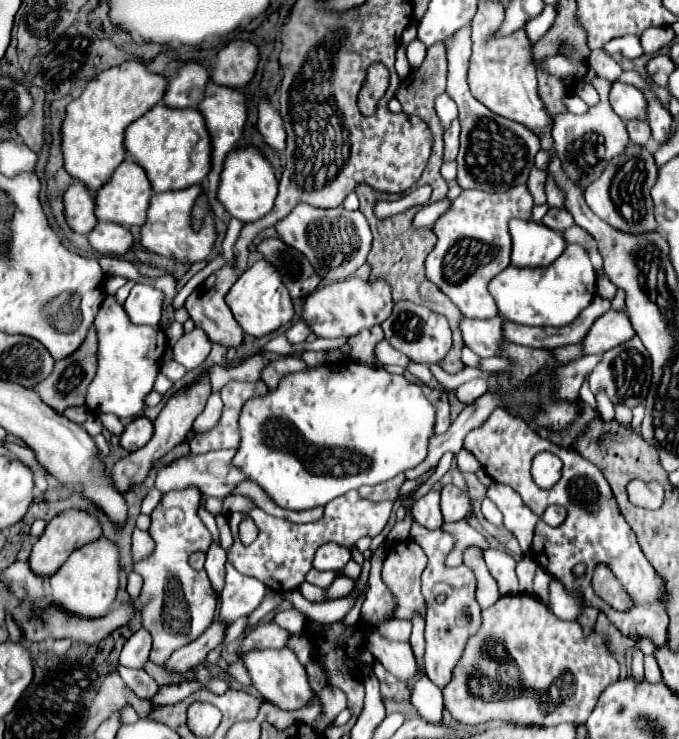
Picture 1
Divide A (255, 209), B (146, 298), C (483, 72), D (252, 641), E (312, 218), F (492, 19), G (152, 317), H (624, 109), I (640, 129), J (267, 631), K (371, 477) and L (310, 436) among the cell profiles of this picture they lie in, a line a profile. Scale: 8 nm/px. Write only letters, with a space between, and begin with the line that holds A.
A
B G
C F
D J
E
H
I
K L

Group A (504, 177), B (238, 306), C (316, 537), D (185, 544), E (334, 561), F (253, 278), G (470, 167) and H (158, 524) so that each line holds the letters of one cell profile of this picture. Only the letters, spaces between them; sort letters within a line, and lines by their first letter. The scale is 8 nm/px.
A G
B F
C
D H
E

